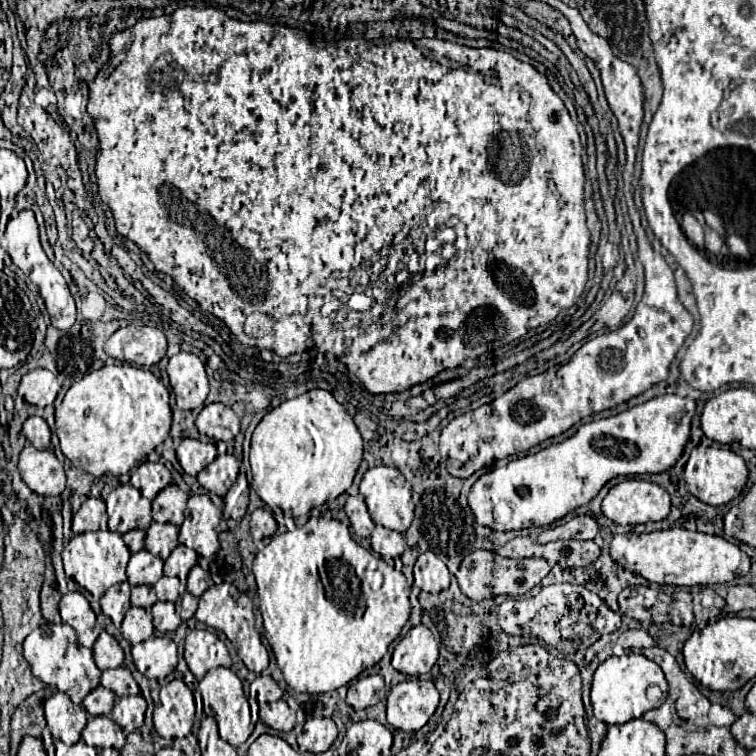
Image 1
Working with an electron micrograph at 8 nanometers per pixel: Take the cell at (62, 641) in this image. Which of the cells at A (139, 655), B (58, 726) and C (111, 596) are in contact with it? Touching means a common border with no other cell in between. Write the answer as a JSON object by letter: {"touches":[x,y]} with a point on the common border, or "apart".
{"A":"apart","B":{"touches":[68,696]},"C":"apart"}

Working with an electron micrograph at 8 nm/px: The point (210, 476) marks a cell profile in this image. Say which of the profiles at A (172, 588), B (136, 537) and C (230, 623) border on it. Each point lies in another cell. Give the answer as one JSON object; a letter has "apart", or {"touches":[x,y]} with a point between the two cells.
{"A":"apart","B":"apart","C":"apart"}

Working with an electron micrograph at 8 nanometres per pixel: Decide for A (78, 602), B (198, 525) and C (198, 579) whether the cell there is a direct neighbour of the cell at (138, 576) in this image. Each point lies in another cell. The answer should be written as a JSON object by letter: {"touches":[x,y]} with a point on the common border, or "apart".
{"A":"apart","B":"apart","C":"apart"}

